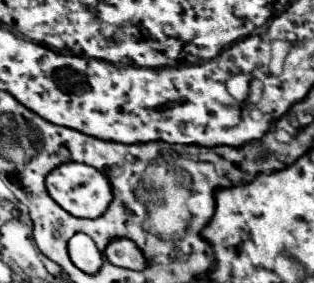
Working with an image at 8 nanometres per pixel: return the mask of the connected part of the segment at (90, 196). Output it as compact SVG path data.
M66 162L56 166L48 176L46 176L46 190L50 198L60 204L66 212L78 218L98 218L106 212L110 200L112 200L112 188L110 182L104 174L100 174L96 168L80 162Z

